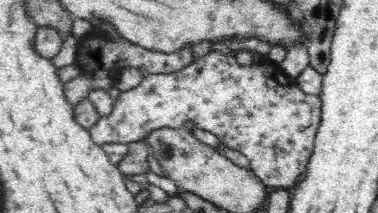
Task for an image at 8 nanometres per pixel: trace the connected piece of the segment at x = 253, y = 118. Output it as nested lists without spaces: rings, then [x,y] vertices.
[[[210,52],[202,58],[194,61],[192,64],[185,66],[182,70],[170,73],[170,74],[152,74],[146,75],[141,83],[131,90],[124,91],[116,102],[111,104],[113,111],[105,116],[106,118],[99,118],[98,122],[90,128],[89,133],[92,137],[92,141],[102,146],[106,143],[122,143],[128,144],[131,142],[138,142],[144,140],[146,133],[152,130],[170,128],[174,130],[185,129],[187,123],[194,124],[194,130],[206,130],[218,137],[218,140],[222,142],[223,146],[232,149],[244,155],[248,162],[251,164],[252,172],[260,179],[266,187],[283,187],[293,188],[303,178],[305,171],[314,148],[315,136],[320,128],[321,122],[321,108],[322,101],[320,97],[314,95],[305,94],[297,85],[296,80],[289,77],[283,70],[280,64],[273,61],[264,60],[264,62],[253,62],[249,65],[241,65],[237,62],[236,56],[231,54],[220,54],[220,52]]]

